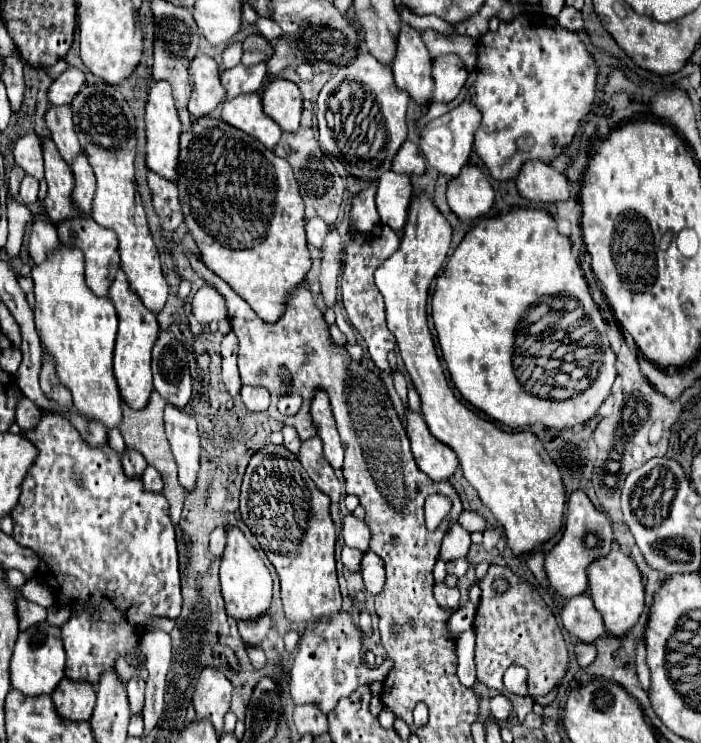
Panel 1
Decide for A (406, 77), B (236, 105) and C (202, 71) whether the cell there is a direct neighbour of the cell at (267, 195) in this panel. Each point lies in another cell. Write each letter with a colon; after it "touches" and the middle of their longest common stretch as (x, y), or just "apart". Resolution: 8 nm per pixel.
A: apart
B: touches (246, 133)
C: touches (201, 116)

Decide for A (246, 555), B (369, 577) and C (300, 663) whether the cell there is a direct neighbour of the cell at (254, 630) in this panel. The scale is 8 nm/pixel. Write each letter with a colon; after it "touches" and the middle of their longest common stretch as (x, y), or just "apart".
A: touches (253, 618)
B: apart
C: apart

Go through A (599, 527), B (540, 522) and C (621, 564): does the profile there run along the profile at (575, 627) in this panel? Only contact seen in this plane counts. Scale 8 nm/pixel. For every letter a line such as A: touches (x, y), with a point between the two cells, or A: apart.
A: touches (575, 595)
B: apart
C: touches (598, 611)

